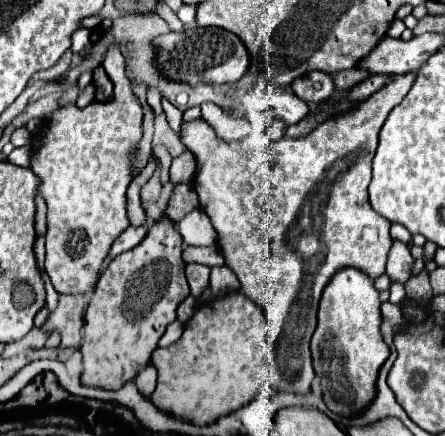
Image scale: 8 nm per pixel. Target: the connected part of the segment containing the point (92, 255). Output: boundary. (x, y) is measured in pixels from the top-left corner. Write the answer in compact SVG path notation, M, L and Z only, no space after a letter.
M113 45L106 52L103 67L114 84L113 101L91 103L85 109L77 109L75 105L61 107L49 119L45 119L45 125L37 131L35 137L39 147L33 151L31 169L41 177L39 195L47 199L49 207L45 273L51 277L55 291L61 295L87 293L97 283L111 243L129 225L125 213L125 193L131 183L131 155L135 151L135 143L141 139L141 107L125 75L124 57L117 45Z

